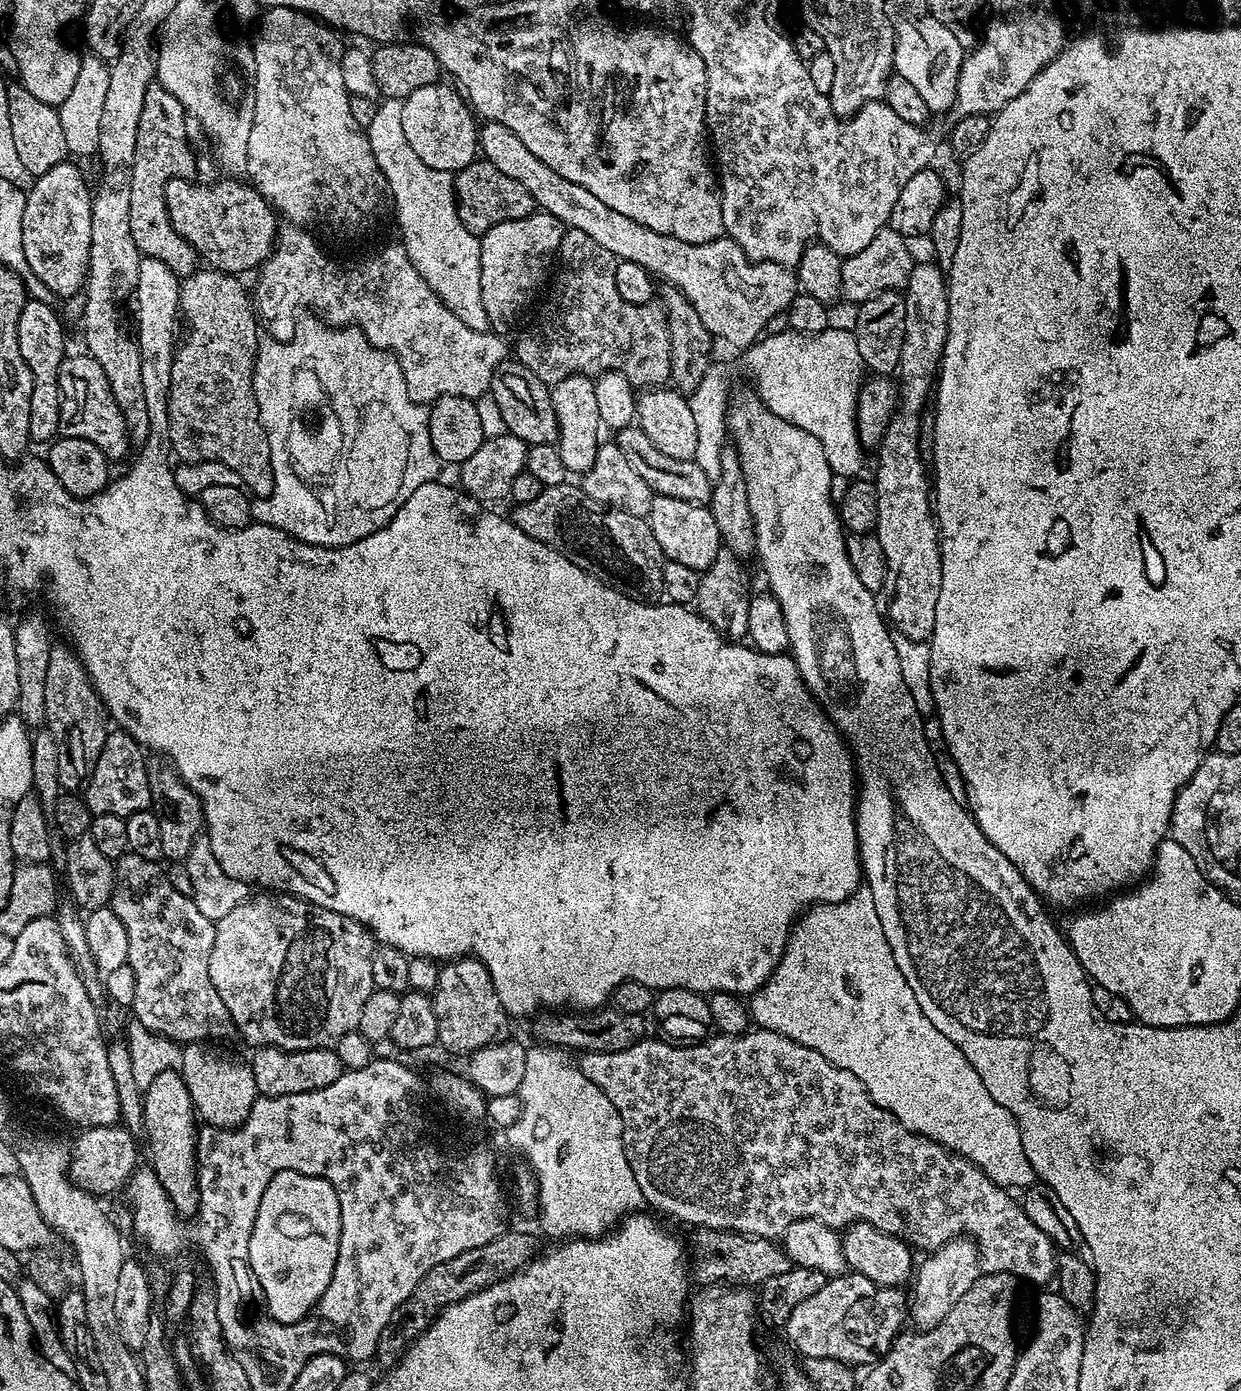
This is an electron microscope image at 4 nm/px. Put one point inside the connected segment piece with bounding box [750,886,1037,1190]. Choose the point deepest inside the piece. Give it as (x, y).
(837, 989)

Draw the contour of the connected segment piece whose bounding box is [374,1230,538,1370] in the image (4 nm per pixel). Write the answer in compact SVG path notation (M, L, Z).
M505 1230L498 1238L494 1238L494 1242L486 1242L486 1246L474 1246L474 1250L458 1254L458 1258L450 1258L450 1262L438 1262L438 1266L425 1274L418 1286L414 1286L410 1298L406 1298L406 1302L398 1306L386 1330L382 1330L382 1338L378 1338L376 1347L375 1363L380 1363L384 1370L396 1367L407 1352L408 1345L436 1321L441 1308L486 1286L494 1286L494 1282L502 1282L527 1264L537 1252L536 1240L530 1233Z

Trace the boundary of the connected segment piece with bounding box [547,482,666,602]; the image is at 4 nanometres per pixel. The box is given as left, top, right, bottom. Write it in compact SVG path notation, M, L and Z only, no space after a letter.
M565 482L550 486L549 489L570 490L566 496L568 502L560 508L558 514L556 534L547 541L550 542L551 548L562 546L566 550L564 556L570 558L574 566L586 570L594 579L604 581L630 598L656 602L663 597L666 557L645 517L624 515L624 546L620 546L608 528L608 516L612 514L612 508L602 502L594 502L594 498L584 493L583 487L576 482Z

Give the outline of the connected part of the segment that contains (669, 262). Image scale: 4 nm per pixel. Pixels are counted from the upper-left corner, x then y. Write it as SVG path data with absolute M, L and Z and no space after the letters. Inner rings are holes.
M493 120L487 121L478 132L478 148L483 159L489 160L494 170L502 170L506 178L526 186L534 198L537 209L549 212L565 229L582 230L590 234L598 246L610 250L617 261L629 260L638 262L653 277L665 276L667 283L679 290L698 310L702 326L717 341L725 340L739 350L746 350L760 339L767 329L770 318L779 312L787 312L790 302L798 294L798 281L795 271L783 268L774 262L752 260L740 247L727 238L695 244L682 242L673 236L663 236L638 222L618 214L606 202L594 198L590 190L562 178L558 170L550 170L546 162L534 158L526 150L522 138L514 130L506 130ZM485 127L485 128L484 128Z

